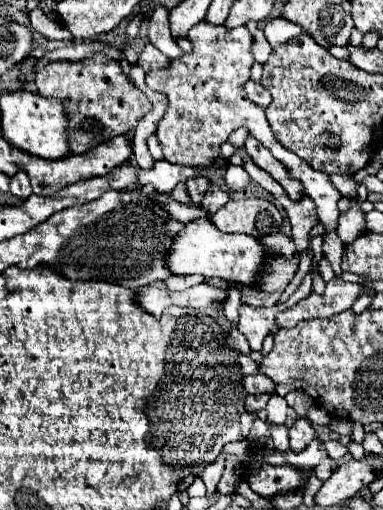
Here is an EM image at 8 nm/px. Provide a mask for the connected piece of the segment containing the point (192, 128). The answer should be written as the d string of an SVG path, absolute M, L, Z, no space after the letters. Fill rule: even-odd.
M200 22L194 26L188 34L188 40L192 42L194 50L192 54L184 54L178 60L172 60L168 68L150 71L146 74L146 86L152 90L158 90L168 96L168 108L158 122L158 142L164 152L164 160L170 164L180 166L204 166L214 168L216 160L222 158L220 144L228 140L228 136L240 128L246 126L252 136L258 136L260 142L278 158L294 178L302 178L306 182L308 196L318 206L318 218L326 226L326 232L336 232L338 224L338 200L340 192L332 186L328 176L324 176L318 170L312 170L298 158L296 154L288 152L272 134L266 114L260 106L252 104L246 96L244 84L250 78L250 66L254 64L254 58L250 54L252 36L246 30L246 26L226 30L224 26L212 26L208 22Z

